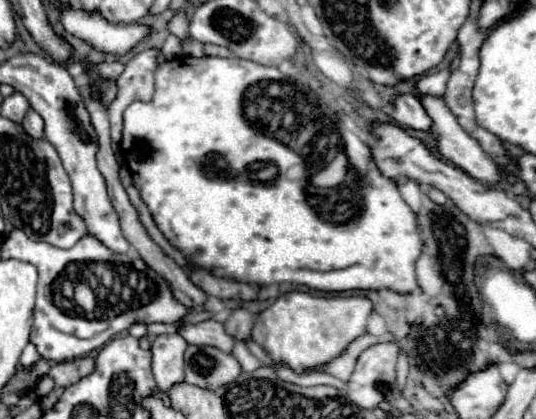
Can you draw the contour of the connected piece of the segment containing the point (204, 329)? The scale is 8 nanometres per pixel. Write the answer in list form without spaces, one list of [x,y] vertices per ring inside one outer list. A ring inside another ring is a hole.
[[[214,319],[196,323],[196,325],[184,325],[180,329],[180,335],[192,345],[212,345],[222,349],[224,353],[232,353],[234,345],[238,343],[238,339],[226,333],[224,323],[218,323]]]

